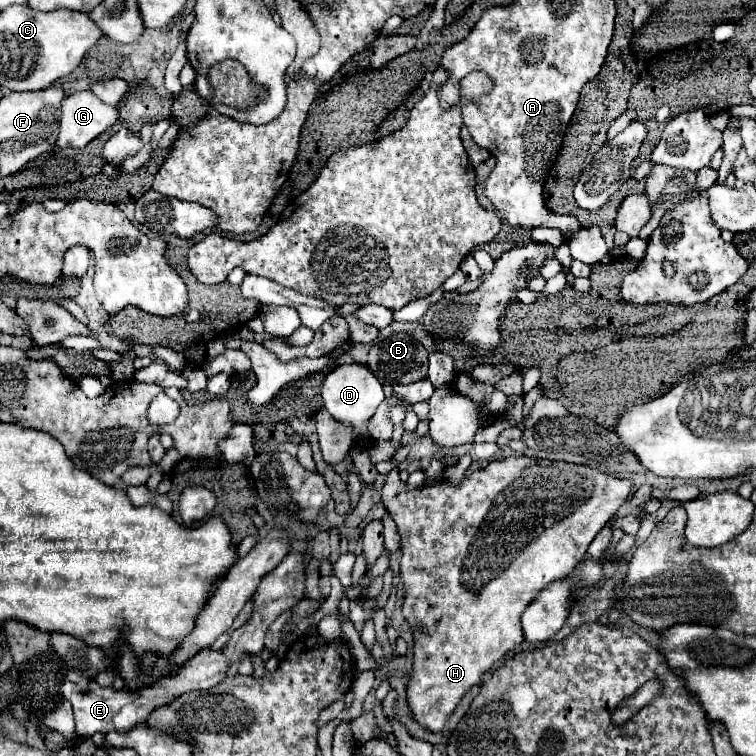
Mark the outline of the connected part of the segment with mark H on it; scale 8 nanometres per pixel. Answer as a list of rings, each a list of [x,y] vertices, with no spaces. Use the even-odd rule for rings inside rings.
[[[509,456],[503,460],[493,460],[485,468],[475,470],[467,474],[459,488],[449,486],[447,482],[439,482],[427,488],[417,490],[405,490],[405,482],[399,478],[399,470],[391,470],[385,476],[383,486],[383,504],[389,510],[391,518],[395,520],[399,534],[401,534],[401,546],[403,546],[403,566],[401,566],[401,580],[405,584],[405,602],[403,602],[403,616],[413,628],[413,674],[407,684],[407,706],[411,710],[411,716],[415,722],[419,722],[423,728],[431,732],[441,732],[445,720],[451,716],[451,712],[457,708],[461,698],[481,682],[481,676],[491,670],[495,664],[499,664],[505,654],[509,654],[513,648],[517,648],[525,638],[521,630],[521,614],[531,604],[531,600],[537,598],[539,590],[543,590],[547,584],[561,580],[569,576],[577,562],[583,560],[591,540],[603,530],[603,526],[611,520],[611,516],[617,514],[621,504],[631,494],[631,480],[619,480],[613,478],[601,470],[585,468],[579,464],[569,462],[545,462],[545,460],[533,460],[525,456]]]

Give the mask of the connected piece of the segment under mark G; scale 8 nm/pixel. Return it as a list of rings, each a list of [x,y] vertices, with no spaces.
[[[75,92],[75,94],[67,96],[61,104],[61,120],[59,120],[61,132],[57,138],[57,146],[59,148],[65,148],[65,146],[83,148],[85,144],[95,140],[99,134],[113,128],[117,124],[117,120],[119,120],[119,110],[115,106],[101,102],[93,92]]]

